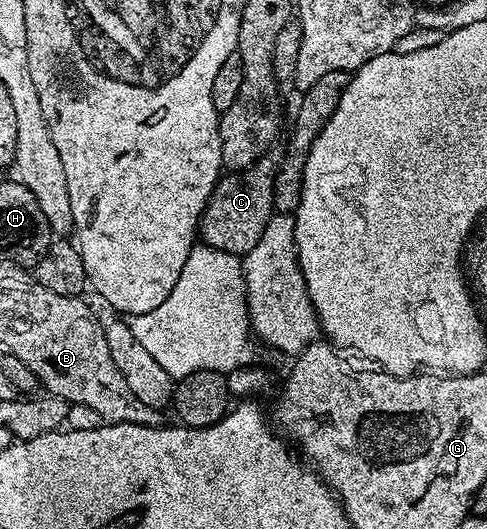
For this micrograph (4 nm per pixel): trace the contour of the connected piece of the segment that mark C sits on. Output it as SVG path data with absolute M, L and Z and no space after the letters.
M273 147L248 169L221 176L200 216L198 237L203 244L237 255L254 251L254 243L262 239L262 231L266 231L266 223L274 212L274 179L280 170L281 156L281 150Z

